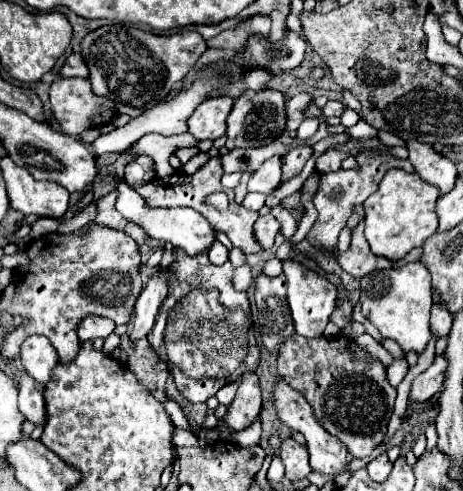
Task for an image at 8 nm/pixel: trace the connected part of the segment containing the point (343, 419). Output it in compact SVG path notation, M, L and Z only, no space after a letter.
M295 333L289 341L281 343L277 369L279 375L309 401L317 421L343 441L353 457L369 457L371 451L381 445L393 413L395 389L387 381L385 365L353 339L305 339Z

